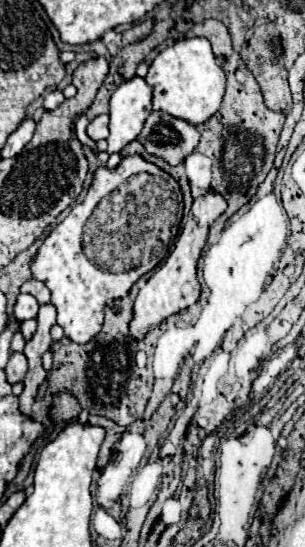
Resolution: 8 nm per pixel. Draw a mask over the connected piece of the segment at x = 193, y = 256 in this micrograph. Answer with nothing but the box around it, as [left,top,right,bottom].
[131,190,227,338]

